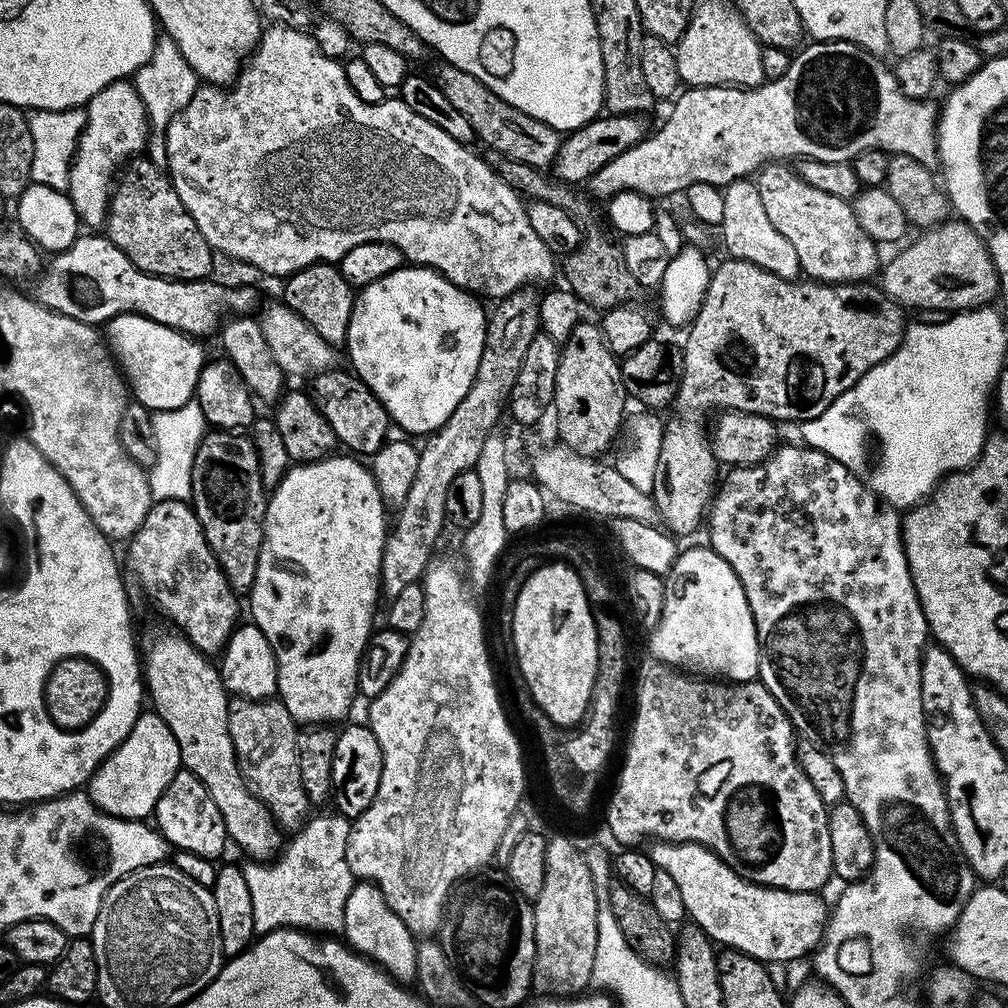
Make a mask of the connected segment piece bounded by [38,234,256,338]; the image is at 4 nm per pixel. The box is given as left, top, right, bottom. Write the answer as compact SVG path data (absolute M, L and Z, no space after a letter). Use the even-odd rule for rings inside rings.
M104 234L77 235L66 251L55 253L47 261L38 281L40 303L83 324L104 326L115 316L133 312L193 338L215 333L222 324L220 316L248 314L256 304L256 292L252 288L227 288L215 284L212 278L167 280L146 274Z

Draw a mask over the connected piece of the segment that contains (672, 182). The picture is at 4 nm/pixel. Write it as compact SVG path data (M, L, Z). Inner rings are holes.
M817 40L805 43L791 57L789 68L780 78L765 79L757 88L734 88L723 84L709 88L685 87L675 97L672 113L665 118L664 125L630 150L618 154L618 158L606 162L602 170L587 180L587 191L601 202L611 200L620 192L638 192L649 198L672 196L683 188L684 191L691 189L694 184L730 186L736 180L751 177L769 161L787 161L787 156L818 162L850 162L871 148L935 165L938 160L937 105L935 108L928 104L932 102L927 99L912 100L900 88L895 71L880 60L883 59L877 53L867 52L849 40Z

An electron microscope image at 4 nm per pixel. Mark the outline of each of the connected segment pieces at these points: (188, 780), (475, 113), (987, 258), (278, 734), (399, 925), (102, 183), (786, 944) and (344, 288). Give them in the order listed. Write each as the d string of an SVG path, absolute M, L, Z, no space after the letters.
M187 770L176 772L170 786L166 786L162 798L158 798L154 824L169 845L182 852L217 858L216 856L223 854L224 844L229 843L228 831L222 822L218 806L214 806L214 798L210 798L200 779Z
M447 62L439 66L441 68L434 75L435 84L442 90L442 94L446 94L450 106L454 106L454 110L459 110L466 117L466 122L470 122L470 130L477 141L481 140L486 147L501 152L508 160L516 160L517 165L525 164L539 170L551 165L562 143L561 133L546 126L546 122L538 122L538 118L530 118L530 114L498 98L498 94L494 94L490 86L478 82L474 74L458 70L458 66Z
M949 218L919 235L913 244L905 243L905 248L889 264L887 261L879 273L879 287L891 300L909 309L933 308L944 312L940 314L955 314L993 303L996 292L1001 291L1000 276L984 241L969 224Z
M232 698L228 701L228 725L230 738L234 742L236 760L240 763L240 772L249 790L270 809L281 829L303 828L310 805L306 798L306 790L302 790L302 774L298 770L298 725L290 710L286 710L286 706L278 698Z
M371 882L353 883L350 890L350 898L346 898L346 918L344 919L343 939L349 948L360 953L373 964L383 968L393 980L399 980L401 984L408 986L416 979L416 967L418 956L416 954L417 937L390 910L390 904L378 890L378 886Z
M125 78L107 84L86 105L88 117L83 117L76 138L76 153L72 155L68 197L81 225L88 230L100 230L108 219L108 202L112 198L114 181L122 165L133 159L150 140L148 107L142 102L135 83Z
M656 842L651 845L650 855L659 871L670 874L670 878L674 878L682 894L682 906L687 919L698 925L717 945L724 944L720 946L733 952L741 952L755 960L761 960L765 966L800 960L804 955L807 957L815 953L820 947L830 915L829 905L827 903L824 905L823 895L815 892L791 892L754 884L737 874L730 866L726 866L726 862L718 858L718 854L714 854L701 844Z
M315 264L298 270L283 281L282 303L294 310L327 344L340 346L347 341L348 327L352 321L354 289L342 278L336 264Z

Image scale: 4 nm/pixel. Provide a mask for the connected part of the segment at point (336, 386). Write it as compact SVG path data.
M340 371L320 372L311 377L308 393L343 447L345 445L351 453L358 456L372 456L386 442L389 414L370 386L368 388L360 379L353 379L348 373Z

